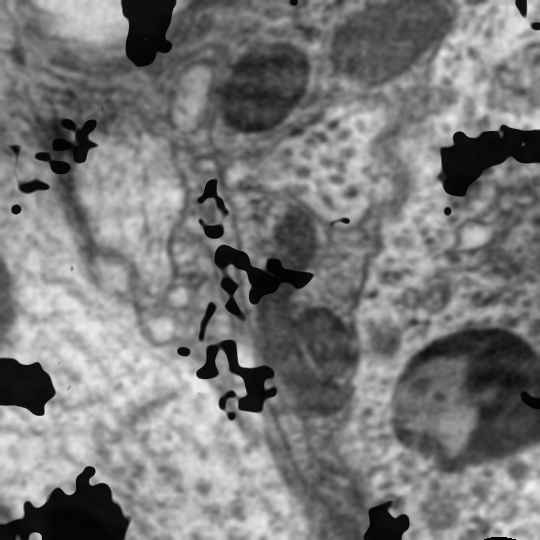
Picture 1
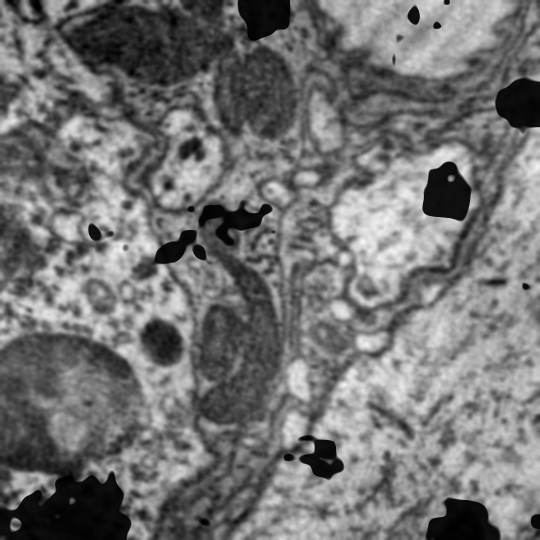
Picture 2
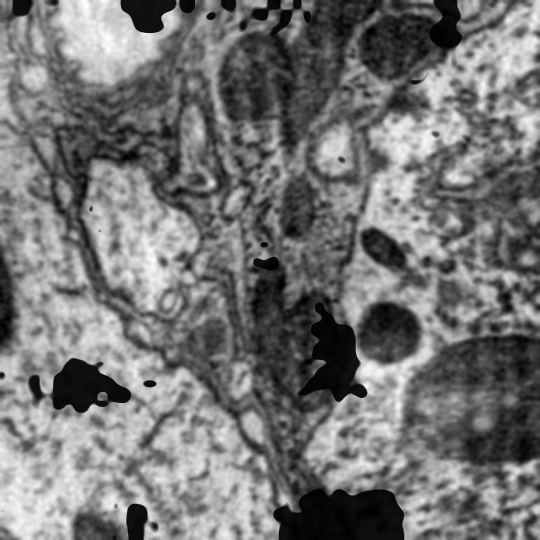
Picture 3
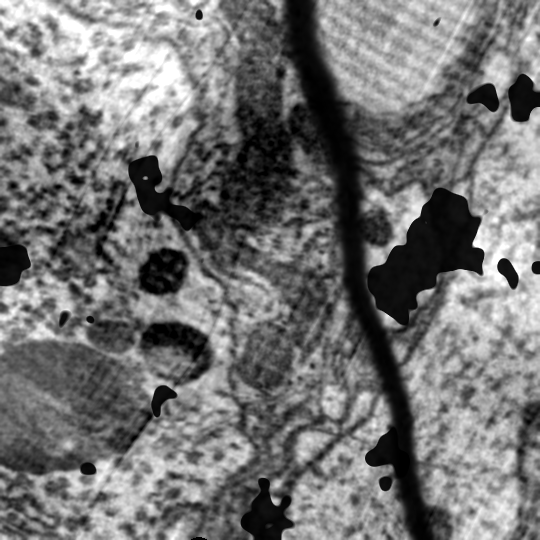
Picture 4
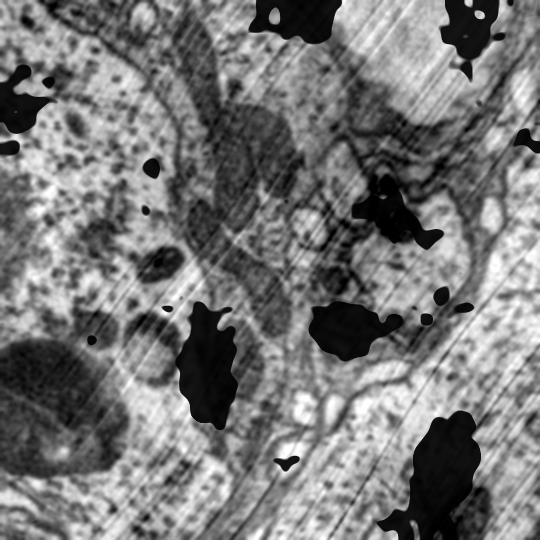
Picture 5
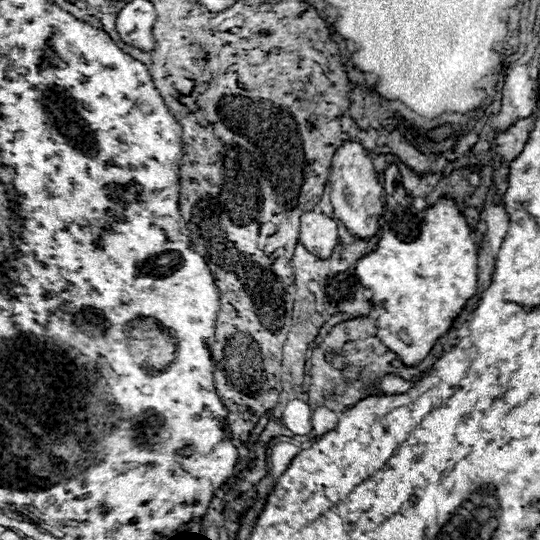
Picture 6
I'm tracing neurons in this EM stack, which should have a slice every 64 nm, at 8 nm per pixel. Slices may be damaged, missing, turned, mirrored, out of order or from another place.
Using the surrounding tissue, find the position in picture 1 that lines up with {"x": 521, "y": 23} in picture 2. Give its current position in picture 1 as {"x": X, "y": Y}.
{"x": 17, "y": 10}

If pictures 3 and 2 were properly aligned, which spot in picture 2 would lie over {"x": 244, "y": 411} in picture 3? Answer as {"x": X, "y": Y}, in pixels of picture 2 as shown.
{"x": 299, "y": 423}

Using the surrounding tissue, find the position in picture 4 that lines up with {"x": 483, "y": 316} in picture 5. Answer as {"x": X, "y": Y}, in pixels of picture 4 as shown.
{"x": 458, "y": 328}

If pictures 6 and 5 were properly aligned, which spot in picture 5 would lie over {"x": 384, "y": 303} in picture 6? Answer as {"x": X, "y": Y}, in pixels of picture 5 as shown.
{"x": 379, "y": 298}

